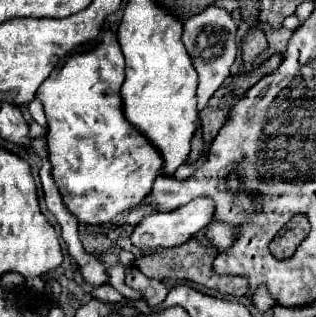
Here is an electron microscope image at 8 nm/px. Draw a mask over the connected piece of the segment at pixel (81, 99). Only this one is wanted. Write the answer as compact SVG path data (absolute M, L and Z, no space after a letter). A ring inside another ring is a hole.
M108 30L94 50L88 54L70 56L56 68L38 88L36 98L42 102L48 120L48 160L52 164L54 184L64 200L64 206L84 226L104 226L116 214L132 210L150 192L152 182L162 170L162 156L144 136L132 136L134 128L122 114L120 88L124 82L124 56L116 36Z

